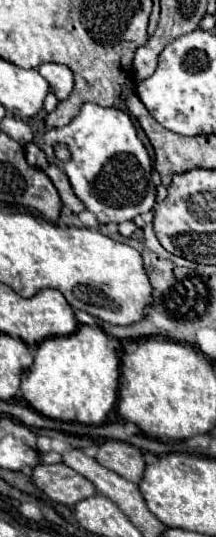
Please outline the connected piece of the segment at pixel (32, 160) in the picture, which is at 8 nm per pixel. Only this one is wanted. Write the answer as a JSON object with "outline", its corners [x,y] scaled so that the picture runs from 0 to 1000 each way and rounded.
{"outline":[[[134,266],[134,270],[116,274],[116,292],[125,292],[125,304],[134,304],[144,311],[162,311],[162,315],[199,315],[199,318],[208,318],[208,315],[227,311],[199,281],[190,281],[162,266]]]}

